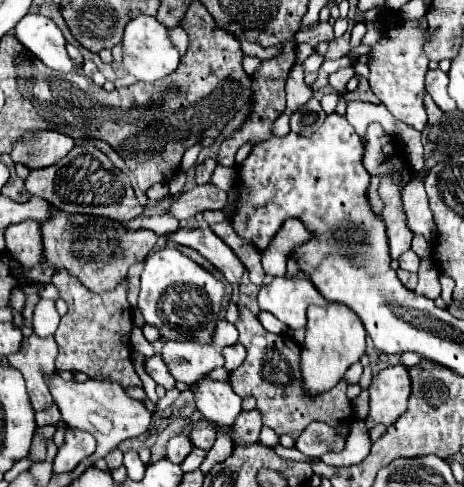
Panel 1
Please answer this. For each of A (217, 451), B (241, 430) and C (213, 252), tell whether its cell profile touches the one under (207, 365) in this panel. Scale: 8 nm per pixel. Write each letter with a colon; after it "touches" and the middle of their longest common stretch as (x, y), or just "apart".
A: apart
B: apart
C: apart

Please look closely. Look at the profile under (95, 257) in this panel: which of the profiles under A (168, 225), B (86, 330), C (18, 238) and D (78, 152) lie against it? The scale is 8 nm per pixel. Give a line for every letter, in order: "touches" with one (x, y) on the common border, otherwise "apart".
A: touches (141, 228)
B: touches (84, 286)
C: touches (41, 240)
D: touches (86, 213)

